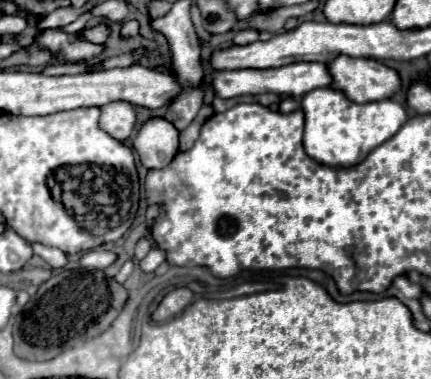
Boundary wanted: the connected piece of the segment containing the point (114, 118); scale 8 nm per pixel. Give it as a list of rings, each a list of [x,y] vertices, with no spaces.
[[[108,103],[108,107],[102,107],[100,127],[112,135],[114,139],[126,141],[134,129],[136,129],[136,109],[130,103]]]

